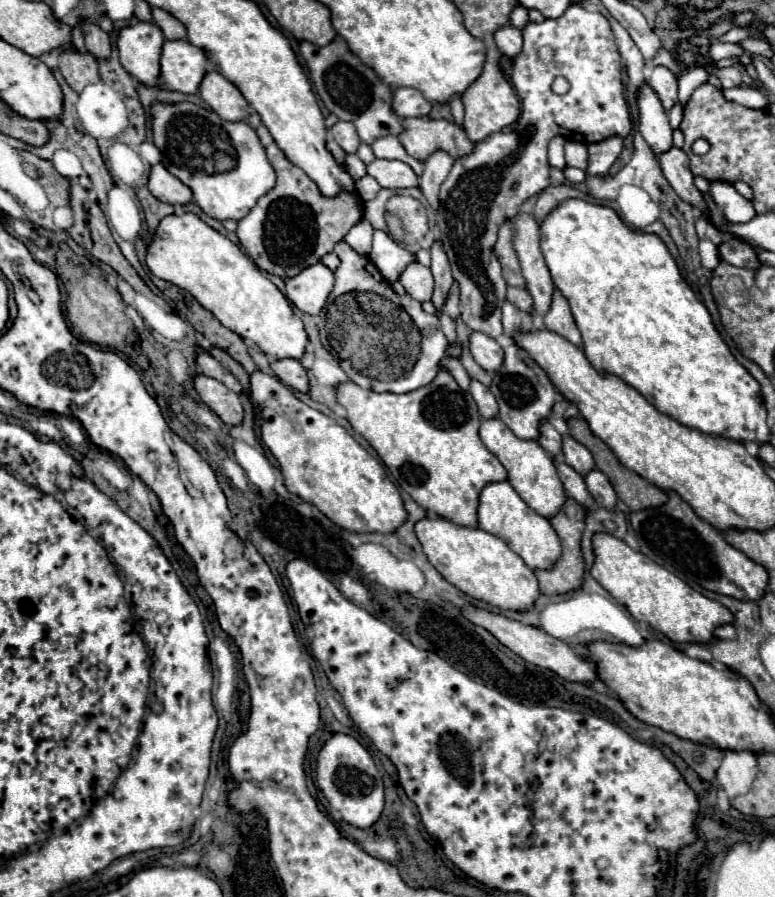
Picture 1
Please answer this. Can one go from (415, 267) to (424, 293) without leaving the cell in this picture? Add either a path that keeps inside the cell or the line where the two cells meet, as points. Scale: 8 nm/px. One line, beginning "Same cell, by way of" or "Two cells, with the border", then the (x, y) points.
Same cell, by way of (415, 280)

